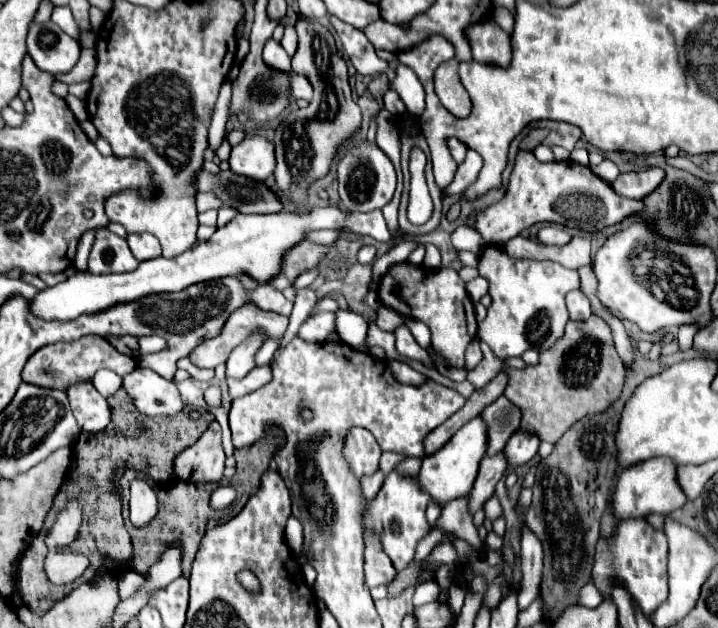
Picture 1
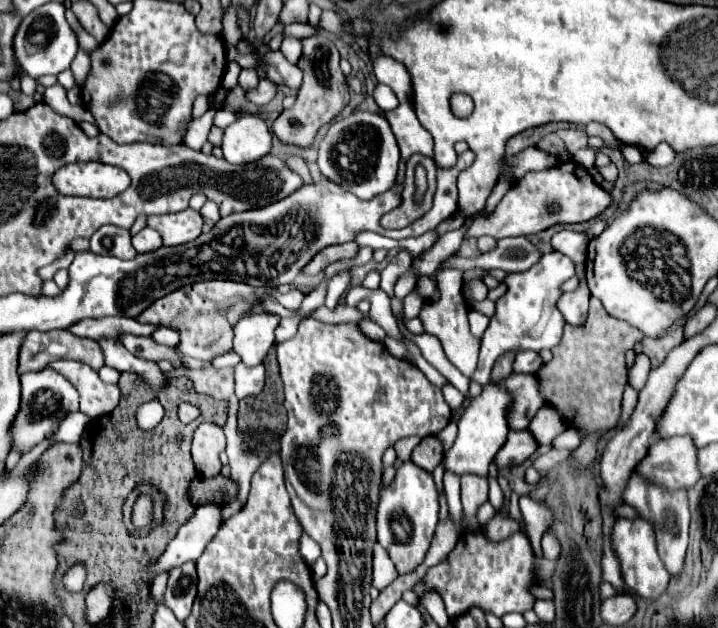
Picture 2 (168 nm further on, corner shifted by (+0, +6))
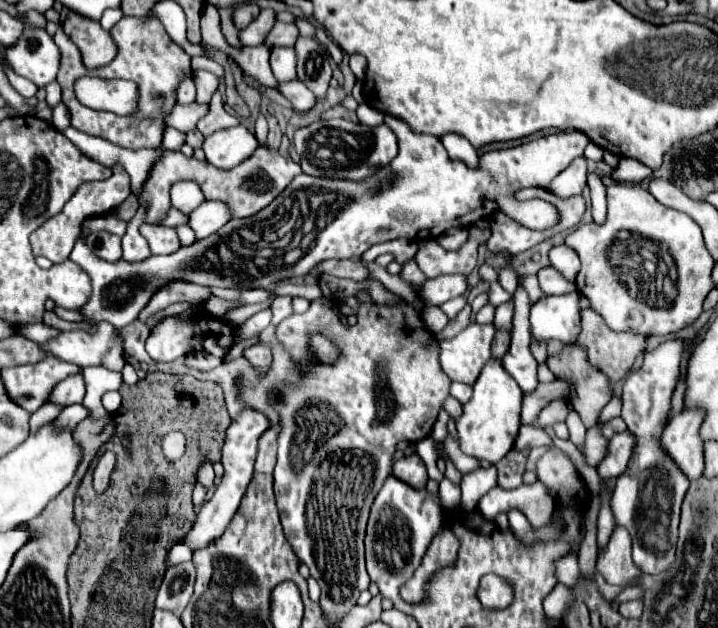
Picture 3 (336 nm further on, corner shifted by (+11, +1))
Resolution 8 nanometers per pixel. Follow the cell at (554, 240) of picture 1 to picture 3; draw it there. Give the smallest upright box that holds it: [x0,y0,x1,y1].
[549,244,579,282]

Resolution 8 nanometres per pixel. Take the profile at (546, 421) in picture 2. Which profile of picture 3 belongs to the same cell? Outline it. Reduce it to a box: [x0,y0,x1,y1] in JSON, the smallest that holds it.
[535,400,571,428]

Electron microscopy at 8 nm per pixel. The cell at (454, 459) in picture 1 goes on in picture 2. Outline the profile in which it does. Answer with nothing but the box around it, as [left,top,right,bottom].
[444,383,512,475]

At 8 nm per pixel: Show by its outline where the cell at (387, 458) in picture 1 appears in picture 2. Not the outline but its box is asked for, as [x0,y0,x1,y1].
[394,437,422,461]

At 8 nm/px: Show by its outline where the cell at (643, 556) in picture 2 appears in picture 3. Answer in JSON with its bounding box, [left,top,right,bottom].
[597,528,641,586]

